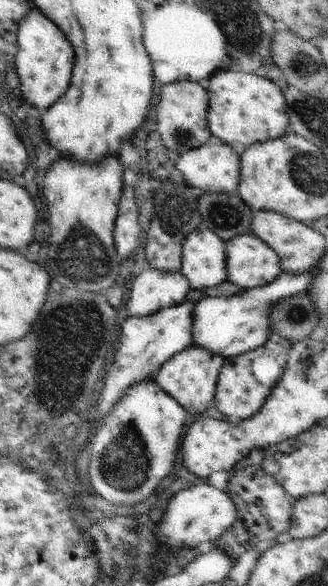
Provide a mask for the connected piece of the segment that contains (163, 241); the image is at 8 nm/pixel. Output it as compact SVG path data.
M173 179L163 180L152 199L155 212L147 231L145 258L151 269L179 273L182 268L182 247L186 236L200 227L201 215L197 211L197 201L203 195L203 189L187 187L185 183L176 183Z

